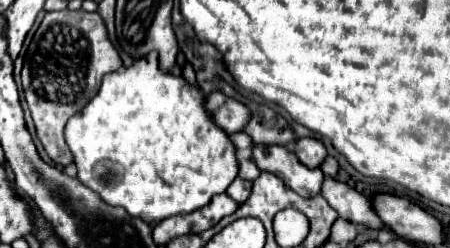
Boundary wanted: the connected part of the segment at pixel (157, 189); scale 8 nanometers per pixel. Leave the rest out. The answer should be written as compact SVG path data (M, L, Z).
M148 53L148 57L142 57L140 61L134 61L130 67L120 67L116 73L108 73L102 81L102 87L100 91L96 93L96 97L80 111L76 113L74 117L70 117L66 129L64 129L64 135L66 135L66 143L72 151L72 157L74 157L74 165L78 167L78 181L82 185L86 185L88 189L92 189L94 193L98 193L102 197L104 203L112 205L112 207L122 207L126 209L126 213L130 217L138 217L142 221L146 221L148 225L154 225L154 223L160 223L172 215L180 215L180 213L192 213L204 205L210 203L210 199L218 193L224 193L228 189L228 185L236 179L238 175L238 161L236 161L236 149L234 145L230 143L228 135L214 125L214 121L208 117L206 109L204 109L204 97L198 89L190 87L182 77L178 75L172 75L172 73L160 73L158 69L158 61L156 61L156 53Z

